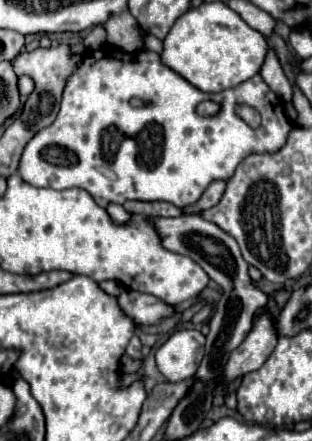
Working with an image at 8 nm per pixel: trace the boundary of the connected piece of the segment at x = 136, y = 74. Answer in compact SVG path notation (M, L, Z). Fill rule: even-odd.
M114 46L88 50L80 68L66 82L56 120L26 144L18 174L24 182L38 188L84 188L102 208L112 202L124 204L126 200L164 200L178 208L186 208L198 202L210 182L232 178L236 166L248 154L272 154L284 146L292 124L286 118L284 104L280 112L280 104L280 98L268 88L260 74L224 92L206 94L164 66L160 56L152 54L150 50L138 50L132 54L116 50ZM132 98L148 100L150 106L134 108L130 106ZM204 100L220 100L220 112L210 118L198 116L196 106ZM244 102L260 112L262 122L258 128L250 128L242 118L236 116L236 104Z

